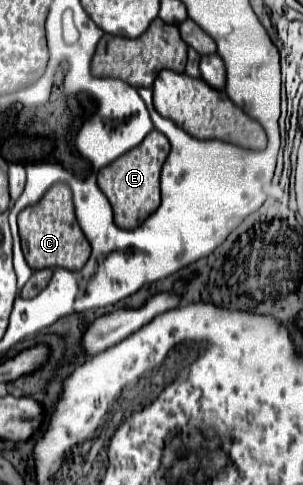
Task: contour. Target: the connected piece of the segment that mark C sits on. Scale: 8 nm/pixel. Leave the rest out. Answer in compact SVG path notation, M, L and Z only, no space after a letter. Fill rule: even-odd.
M55 183L53 187L47 189L47 193L39 203L25 207L17 217L17 225L19 225L23 253L31 269L63 267L69 271L77 271L87 263L91 255L89 241L85 239L75 219L71 189L65 183Z

